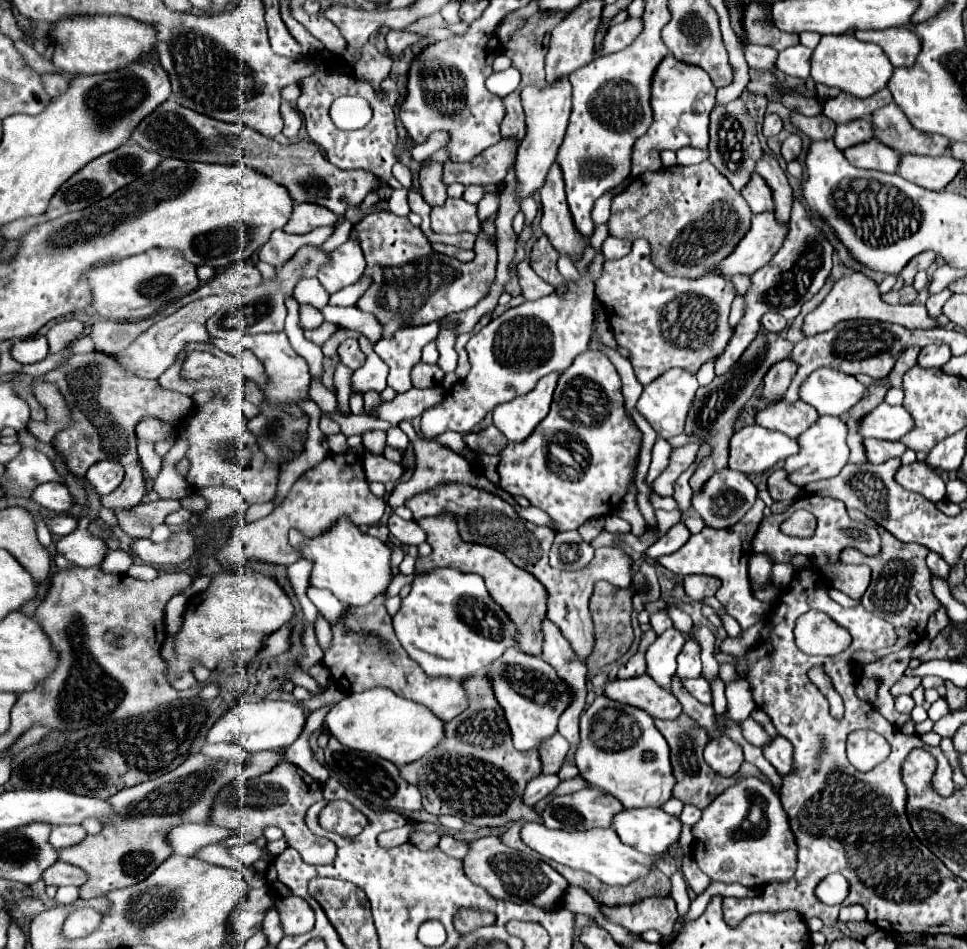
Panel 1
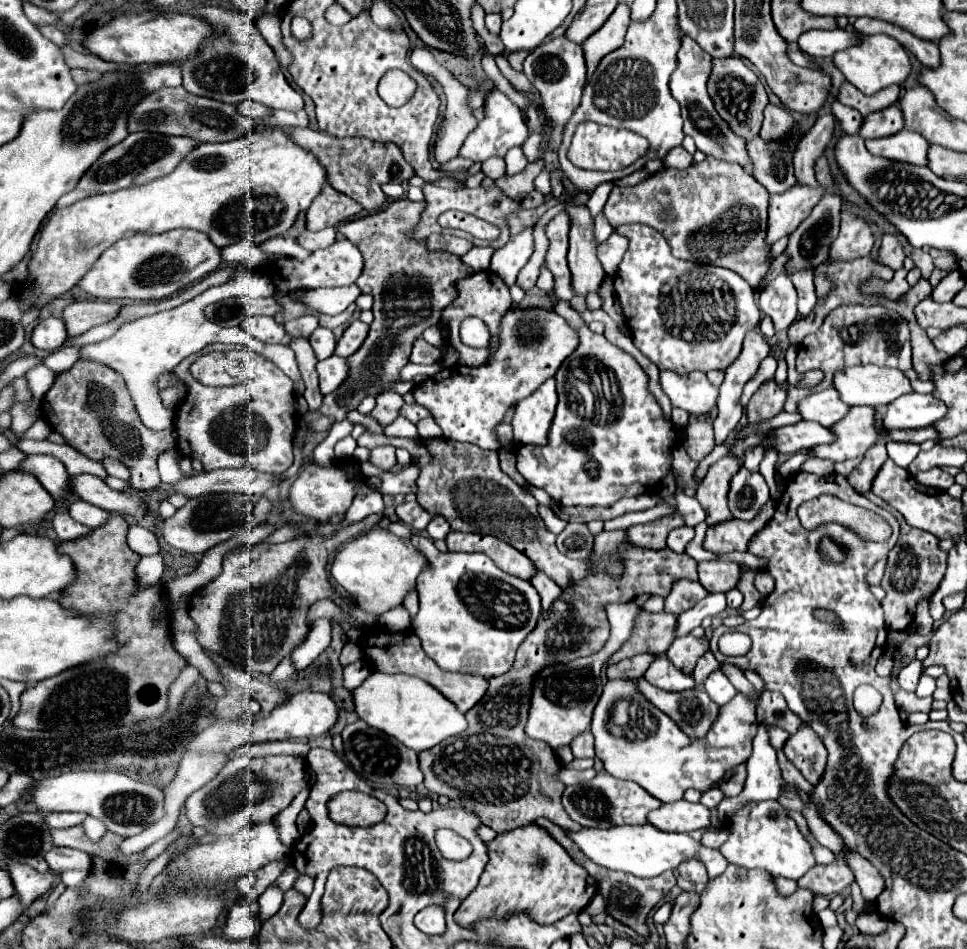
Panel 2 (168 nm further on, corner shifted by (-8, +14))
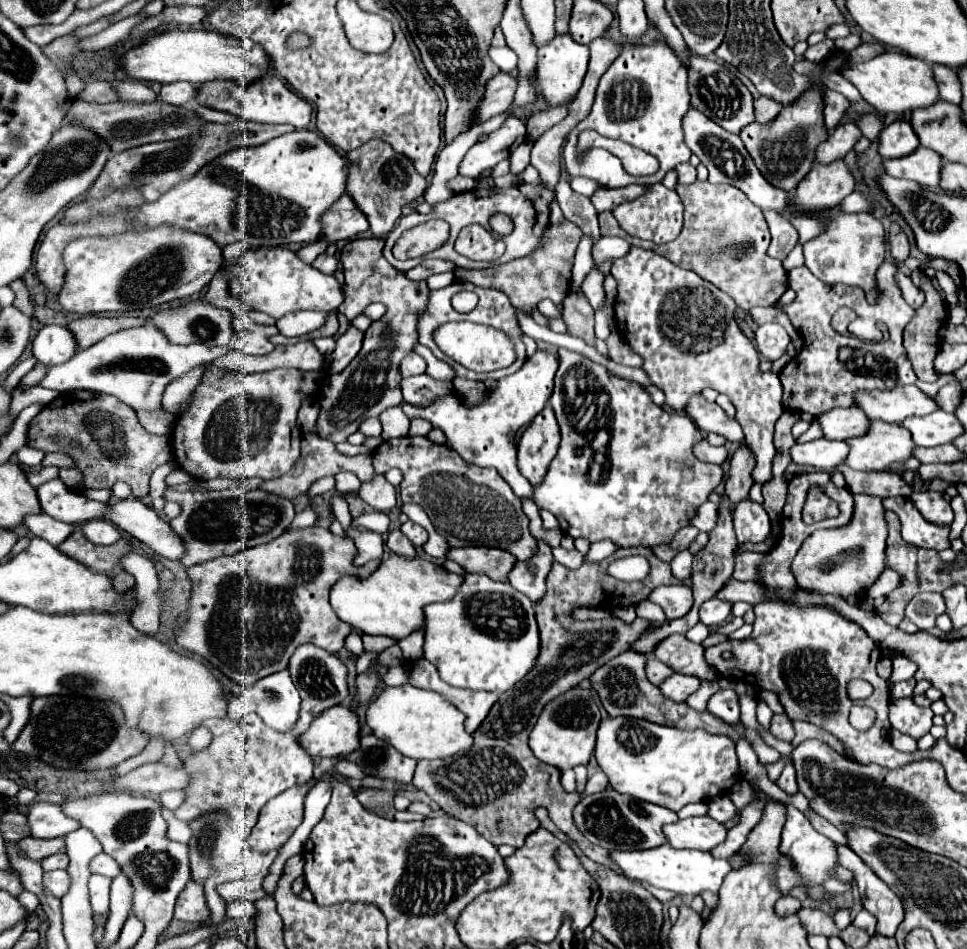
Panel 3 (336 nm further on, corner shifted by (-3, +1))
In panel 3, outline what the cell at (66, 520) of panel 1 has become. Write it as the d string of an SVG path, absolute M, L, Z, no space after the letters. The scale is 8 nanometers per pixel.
M106 519L86 521L86 523L78 525L78 529L84 533L84 537L88 537L96 545L112 545L114 541L118 541L122 537L120 531Z

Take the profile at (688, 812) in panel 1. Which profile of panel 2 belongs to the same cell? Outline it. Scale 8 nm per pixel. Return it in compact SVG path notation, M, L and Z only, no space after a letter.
M715 786L715 788L711 788L711 790L707 790L707 792L703 792L703 796L701 796L701 802L707 806L707 808L715 808L721 800L723 800L725 796L723 796L723 792Z

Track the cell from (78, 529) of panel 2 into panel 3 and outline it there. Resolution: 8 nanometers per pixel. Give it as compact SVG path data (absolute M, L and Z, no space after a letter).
M46 513L28 515L28 517L24 519L24 525L26 525L36 537L46 539L46 541L52 543L54 547L58 547L60 543L64 543L66 537L70 537L72 531L74 531L74 525L56 521L56 519L52 519L50 515L46 515Z

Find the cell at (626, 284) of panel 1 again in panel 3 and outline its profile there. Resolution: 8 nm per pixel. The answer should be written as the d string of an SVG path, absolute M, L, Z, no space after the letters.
M630 247L630 251L612 263L612 277L618 283L618 297L614 303L616 327L628 345L642 357L642 369L648 373L650 381L660 387L666 395L666 405L680 411L690 393L700 393L704 387L712 387L718 393L726 393L736 407L738 423L744 431L744 443L756 453L756 469L752 473L756 483L766 483L772 467L772 457L776 453L772 445L774 425L782 415L782 383L776 373L760 373L760 355L752 341L740 331L734 313L736 303L730 295L700 279L694 271L686 271L654 251L640 247Z

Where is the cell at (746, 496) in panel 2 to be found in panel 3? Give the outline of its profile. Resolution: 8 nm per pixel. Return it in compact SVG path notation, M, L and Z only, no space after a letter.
M750 499L736 503L732 517L738 543L758 543L764 541L764 537L770 533L770 519L760 503L754 503Z

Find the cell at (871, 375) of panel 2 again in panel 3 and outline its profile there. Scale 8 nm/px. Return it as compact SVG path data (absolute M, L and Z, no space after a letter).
M916 385L892 389L860 389L854 393L854 403L866 417L886 423L902 423L910 415L928 415L938 409L932 397L924 395Z

